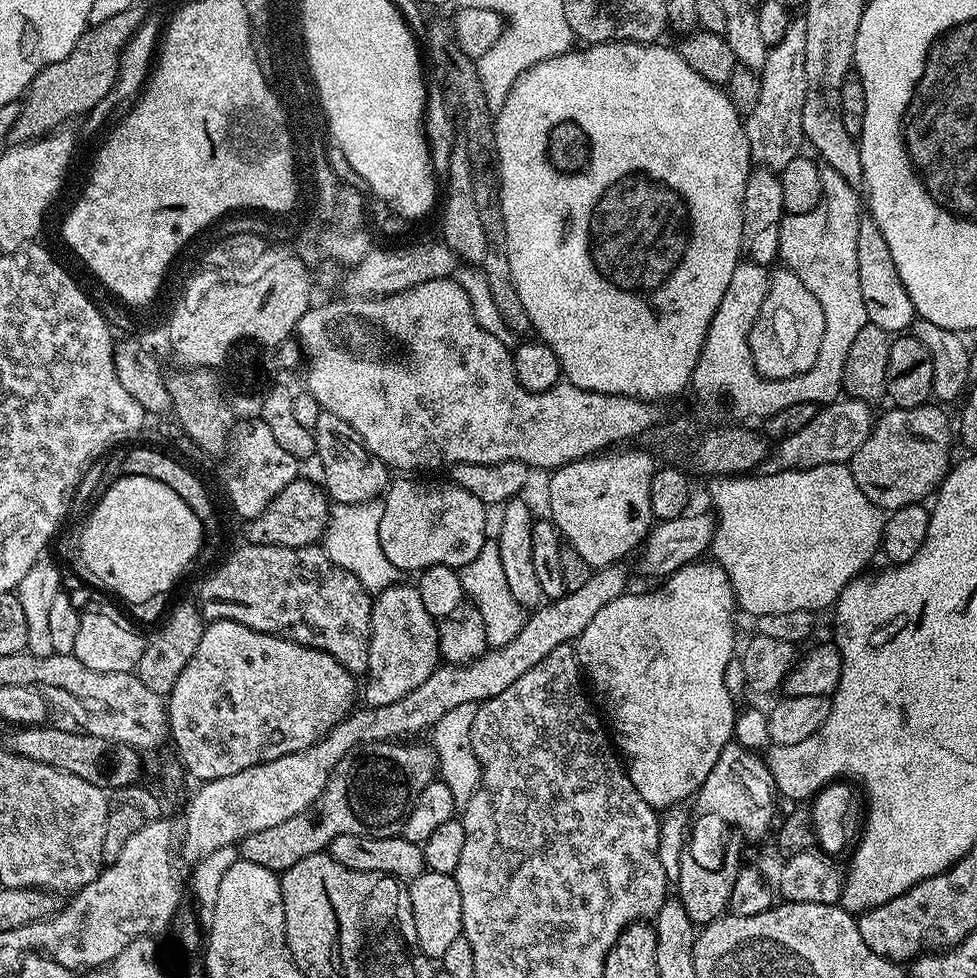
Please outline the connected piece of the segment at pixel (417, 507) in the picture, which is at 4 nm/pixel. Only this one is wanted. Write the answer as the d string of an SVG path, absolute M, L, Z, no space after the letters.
M400 478L389 483L382 499L382 526L378 526L378 538L382 542L382 554L390 558L390 562L401 573L419 573L425 568L433 568L441 564L459 570L478 557L488 534L489 509L474 494L462 490L457 484L431 484L428 478Z

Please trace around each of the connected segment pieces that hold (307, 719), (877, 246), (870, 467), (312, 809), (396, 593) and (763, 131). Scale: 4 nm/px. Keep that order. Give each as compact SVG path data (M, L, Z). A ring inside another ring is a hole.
M216 618L205 627L202 642L198 642L198 650L194 650L194 658L190 658L190 662L186 662L186 668L182 670L182 674L178 674L178 682L174 682L174 690L166 697L166 728L169 733L172 731L172 740L176 743L177 753L175 752L175 755L184 765L185 773L189 777L197 776L197 781L200 782L226 778L230 774L238 774L255 764L270 762L274 758L282 758L286 754L301 752L315 744L321 736L331 728L335 728L345 716L353 711L352 699L358 696L356 680L357 677L346 671L334 658L330 658L330 654L295 644L292 640L283 640L281 636L255 632L250 630L250 626L242 626L233 620Z
M867 214L861 215L858 226L858 282L862 286L862 302L866 302L866 314L871 327L881 328L891 334L904 334L911 329L917 314L910 302L910 294L906 294L902 278L898 278L894 258L890 258L890 246L886 246L886 238L882 238L878 222L874 222L874 218Z
M935 403L920 404L917 408L889 407L889 412L884 412L875 417L872 433L858 446L852 456L850 467L854 474L854 482L858 482L858 490L874 502L885 513L896 512L902 506L923 501L923 496L931 497L944 483L945 476L950 471L952 460L952 440L954 444L954 424L948 421L948 416Z
M380 742L375 746L364 746L342 758L336 769L330 774L320 797L302 814L294 814L294 818L286 818L286 822L278 822L278 826L270 826L266 830L258 830L241 840L238 845L239 859L255 862L258 866L266 866L266 870L283 874L294 862L302 862L315 852L327 849L334 838L342 834L358 834L359 836L395 836L398 829L408 817L408 811L418 802L418 794L426 790L430 781L437 779L438 765L435 751L427 743L408 744L412 742Z
M393 586L379 593L372 606L372 631L368 638L368 672L374 679L368 685L363 685L362 696L365 696L369 705L389 704L398 702L410 690L422 686L426 678L438 666L440 647L438 646L438 624L430 614L426 614L426 606L422 606L422 598L415 586L400 588Z
M789 19L782 42L771 45L762 71L759 73L760 93L754 110L744 120L752 163L769 170L779 170L805 147L802 130L802 106L806 102L806 22Z

